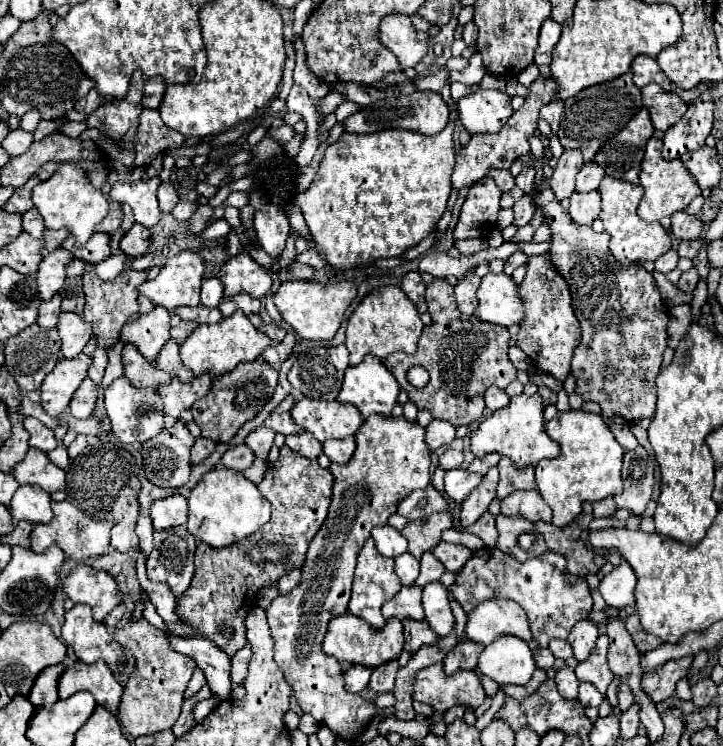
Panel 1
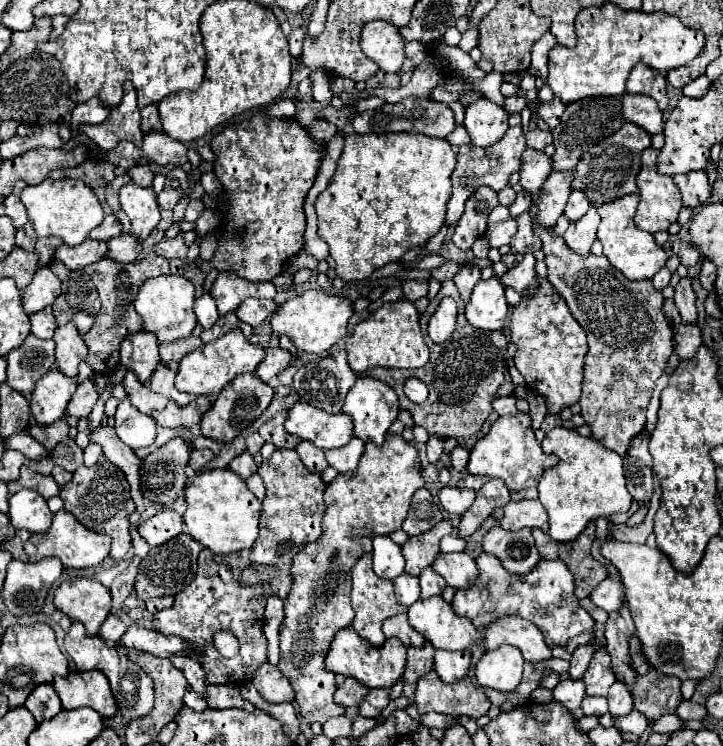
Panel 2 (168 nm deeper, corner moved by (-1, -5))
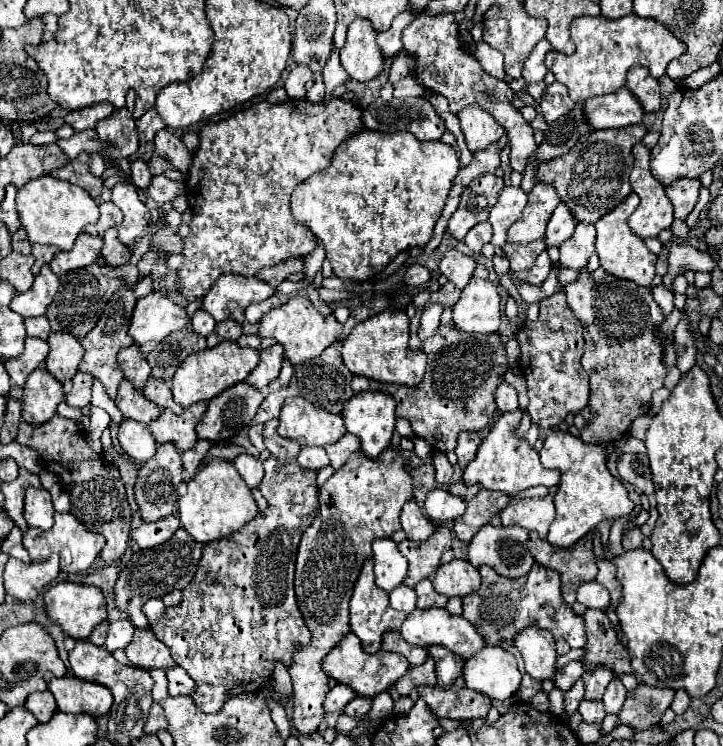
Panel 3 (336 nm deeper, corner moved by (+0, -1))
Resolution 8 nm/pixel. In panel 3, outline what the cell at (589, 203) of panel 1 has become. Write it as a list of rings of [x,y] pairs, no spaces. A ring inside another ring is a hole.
[[[577,224],[575,234],[561,244],[561,266],[581,270],[587,266],[591,254],[595,252],[595,226]]]

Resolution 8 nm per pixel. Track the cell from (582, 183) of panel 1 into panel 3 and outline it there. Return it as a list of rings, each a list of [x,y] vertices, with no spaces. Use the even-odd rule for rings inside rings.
[[[559,204],[549,218],[547,232],[545,232],[545,238],[543,238],[545,246],[547,248],[557,246],[559,248],[565,240],[569,240],[573,236],[573,230],[575,230],[575,218],[569,214],[567,206]]]

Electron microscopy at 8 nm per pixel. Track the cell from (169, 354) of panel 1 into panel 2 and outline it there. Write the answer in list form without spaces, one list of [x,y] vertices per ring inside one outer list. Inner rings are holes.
[[[160,362],[158,368],[156,368],[156,372],[150,378],[150,388],[154,392],[160,392],[160,394],[172,398],[178,406],[186,406],[192,398],[190,398],[190,394],[182,394],[174,386],[174,378],[176,378],[176,372],[170,366],[162,366],[162,362]]]

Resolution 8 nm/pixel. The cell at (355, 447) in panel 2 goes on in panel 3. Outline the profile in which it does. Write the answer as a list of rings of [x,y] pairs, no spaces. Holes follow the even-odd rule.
[[[345,434],[345,436],[343,436],[341,440],[337,440],[335,444],[325,446],[327,456],[329,456],[329,460],[331,460],[331,466],[333,466],[335,470],[339,470],[339,468],[347,462],[347,458],[349,458],[353,452],[359,452],[357,442],[359,442],[357,436]]]

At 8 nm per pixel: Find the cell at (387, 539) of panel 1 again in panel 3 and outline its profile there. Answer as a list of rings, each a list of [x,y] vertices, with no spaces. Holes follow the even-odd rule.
[[[381,538],[373,542],[373,560],[375,560],[375,584],[381,590],[391,592],[403,582],[407,574],[407,562],[391,538]]]

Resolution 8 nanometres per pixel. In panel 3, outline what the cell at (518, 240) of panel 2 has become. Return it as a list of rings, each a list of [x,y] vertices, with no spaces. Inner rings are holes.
[[[537,240],[537,242],[531,242],[531,244],[505,244],[503,246],[503,252],[507,254],[509,262],[511,262],[511,272],[513,272],[513,278],[511,282],[517,284],[515,280],[519,282],[525,282],[525,276],[529,274],[537,254],[541,254],[545,250],[545,242],[543,240]]]

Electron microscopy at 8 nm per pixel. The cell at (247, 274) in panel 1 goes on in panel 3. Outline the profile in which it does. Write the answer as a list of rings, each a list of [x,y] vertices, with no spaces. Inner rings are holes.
[[[223,274],[211,286],[211,290],[203,298],[201,306],[217,322],[231,318],[231,320],[243,324],[245,322],[245,308],[251,302],[267,300],[273,294],[275,294],[275,290],[269,284],[265,284],[265,282],[257,280],[257,278]]]

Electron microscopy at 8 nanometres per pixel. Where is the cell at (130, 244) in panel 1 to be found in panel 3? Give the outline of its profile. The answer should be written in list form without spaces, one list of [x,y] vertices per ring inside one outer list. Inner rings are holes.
[[[109,228],[109,230],[105,232],[105,236],[103,236],[101,256],[103,256],[105,264],[111,266],[111,268],[115,268],[115,266],[123,266],[123,264],[129,260],[131,252],[129,252],[127,246],[123,246],[123,244],[119,242],[119,238],[117,238],[117,230],[115,230],[115,228]]]

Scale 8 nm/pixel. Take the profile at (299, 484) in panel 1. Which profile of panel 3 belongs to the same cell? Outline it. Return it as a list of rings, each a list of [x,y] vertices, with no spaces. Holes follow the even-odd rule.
[[[273,458],[265,460],[263,466],[265,478],[261,482],[261,494],[269,502],[265,514],[257,514],[257,518],[253,518],[245,530],[233,534],[233,538],[209,542],[203,548],[195,578],[183,590],[181,604],[167,608],[163,620],[151,624],[155,638],[171,650],[173,660],[195,680],[195,690],[189,696],[203,712],[221,712],[229,698],[261,690],[271,680],[277,662],[289,668],[293,664],[295,646],[307,646],[311,642],[311,634],[303,622],[293,592],[293,570],[301,534],[319,510],[319,488],[315,484],[317,472],[305,470],[297,462],[279,464]]]

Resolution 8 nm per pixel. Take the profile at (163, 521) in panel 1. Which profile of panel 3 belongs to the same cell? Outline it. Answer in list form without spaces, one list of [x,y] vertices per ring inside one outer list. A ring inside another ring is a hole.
[[[171,514],[169,518],[161,518],[159,522],[141,524],[139,528],[131,530],[131,538],[139,544],[141,550],[161,546],[161,542],[167,542],[179,528],[179,516]]]

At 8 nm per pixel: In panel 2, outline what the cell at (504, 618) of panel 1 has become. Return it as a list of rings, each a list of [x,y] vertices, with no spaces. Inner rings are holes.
[[[514,616],[500,618],[498,622],[486,626],[486,630],[482,630],[482,636],[486,648],[492,650],[502,644],[516,646],[522,650],[524,660],[532,664],[540,660],[548,660],[552,656],[550,648],[542,638],[542,632],[532,622],[526,622],[524,618],[514,618]]]

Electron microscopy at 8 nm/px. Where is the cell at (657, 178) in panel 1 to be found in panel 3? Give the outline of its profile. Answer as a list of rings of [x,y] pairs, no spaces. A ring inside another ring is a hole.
[[[643,144],[633,146],[635,166],[631,170],[631,188],[639,194],[641,204],[629,216],[627,224],[639,238],[659,236],[661,230],[669,228],[673,222],[673,206],[665,196],[665,186],[657,182],[649,170],[649,150]]]

